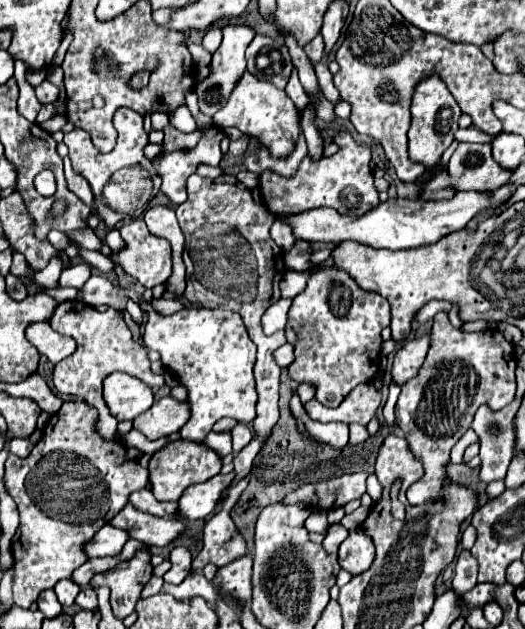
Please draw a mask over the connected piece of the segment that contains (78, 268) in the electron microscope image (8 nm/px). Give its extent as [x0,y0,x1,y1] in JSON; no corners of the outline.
[59,263,91,289]

